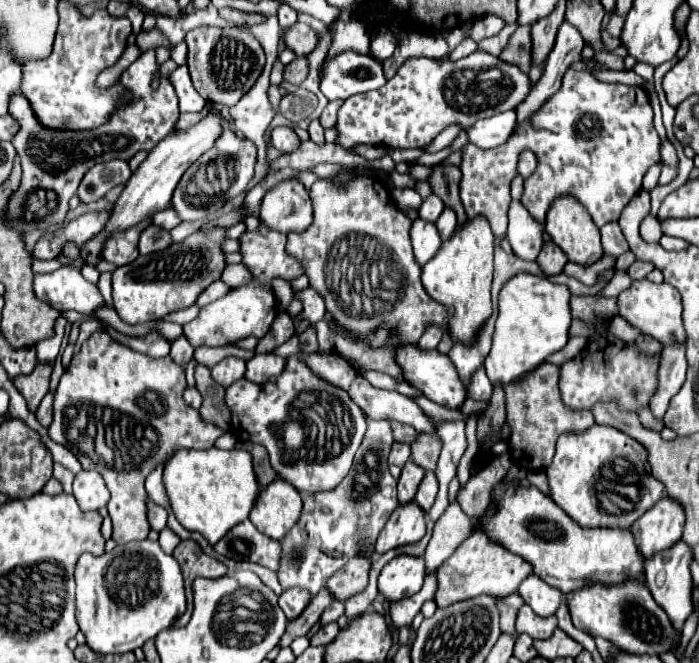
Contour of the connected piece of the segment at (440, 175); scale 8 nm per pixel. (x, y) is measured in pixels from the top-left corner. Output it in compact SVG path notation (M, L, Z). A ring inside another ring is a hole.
M440 164L434 168L432 176L428 178L428 184L432 186L434 194L438 198L442 198L442 202L456 212L458 216L458 226L462 226L468 218L464 214L460 196L458 196L458 182L460 182L460 168L452 166L452 164Z

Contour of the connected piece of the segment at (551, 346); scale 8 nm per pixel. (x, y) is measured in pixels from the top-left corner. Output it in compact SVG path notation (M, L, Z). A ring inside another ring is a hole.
M528 272L514 274L498 294L498 318L492 340L492 350L486 358L486 376L492 386L506 386L522 372L544 362L546 356L562 350L568 342L570 290L564 284L554 284L546 276Z

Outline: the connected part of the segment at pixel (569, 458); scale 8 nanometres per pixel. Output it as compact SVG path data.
M594 424L584 432L564 432L558 438L554 460L546 468L552 500L584 528L630 528L664 496L664 486L652 478L646 456L646 450L612 426Z

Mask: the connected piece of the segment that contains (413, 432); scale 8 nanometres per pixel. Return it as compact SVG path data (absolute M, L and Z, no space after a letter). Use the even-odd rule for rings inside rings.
M392 422L392 426L394 426L394 438L396 438L398 442L412 444L412 442L416 440L416 436L418 436L418 430L416 430L416 428L412 428L412 426L408 426L408 424Z

